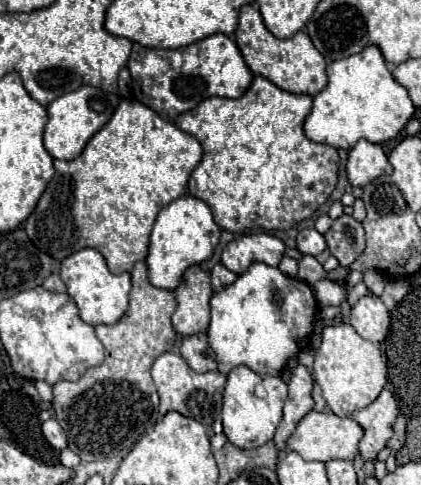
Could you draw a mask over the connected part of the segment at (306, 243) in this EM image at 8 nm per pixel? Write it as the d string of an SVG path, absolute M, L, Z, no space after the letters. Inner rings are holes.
M312 228L312 230L302 230L302 232L298 234L296 242L298 242L298 250L300 250L302 254L310 254L310 256L318 256L318 254L322 254L324 248L326 248L324 236L322 236L318 230L314 230L314 228Z

